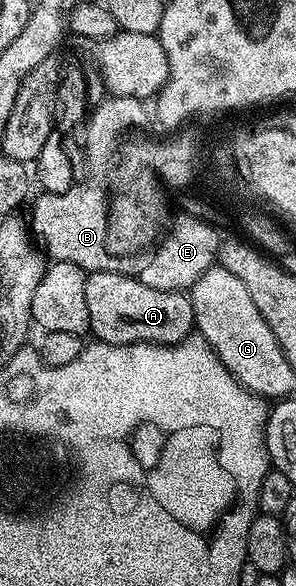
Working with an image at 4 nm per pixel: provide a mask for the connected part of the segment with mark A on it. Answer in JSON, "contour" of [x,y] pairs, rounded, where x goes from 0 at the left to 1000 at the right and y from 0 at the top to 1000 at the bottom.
{"contour":[[[311,462],[287,480],[304,570],[338,585],[581,587],[649,570],[659,543],[642,509],[615,497],[503,493],[470,474],[365,462]]]}

